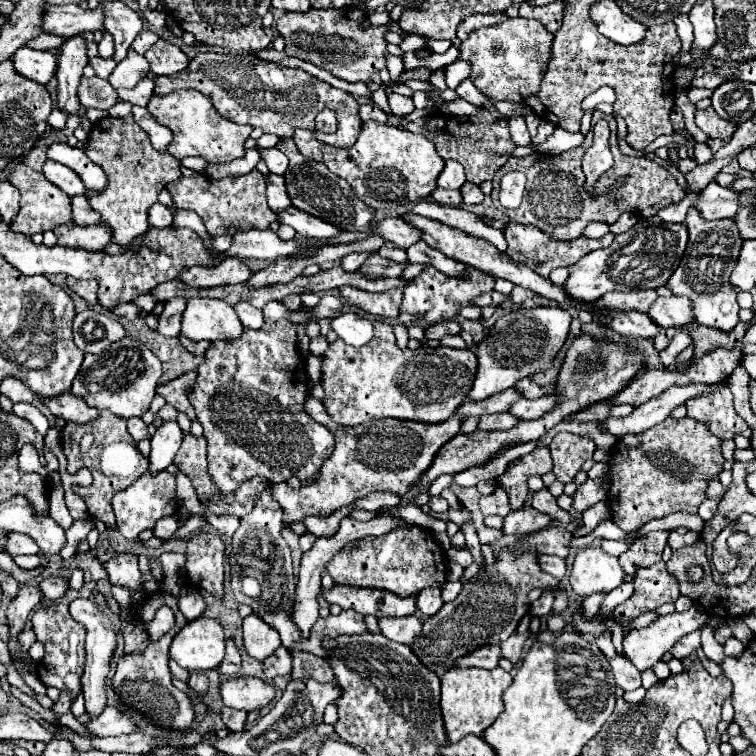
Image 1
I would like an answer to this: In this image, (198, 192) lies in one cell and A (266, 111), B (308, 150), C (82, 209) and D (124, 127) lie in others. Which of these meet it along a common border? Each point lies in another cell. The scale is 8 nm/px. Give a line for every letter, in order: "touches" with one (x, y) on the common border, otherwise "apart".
A: apart
B: apart
C: apart
D: touches (173, 180)

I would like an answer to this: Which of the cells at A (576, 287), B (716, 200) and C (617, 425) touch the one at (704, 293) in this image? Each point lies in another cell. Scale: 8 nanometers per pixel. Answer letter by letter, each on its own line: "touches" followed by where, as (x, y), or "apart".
A: touches (683, 252)
B: touches (708, 219)
C: apart

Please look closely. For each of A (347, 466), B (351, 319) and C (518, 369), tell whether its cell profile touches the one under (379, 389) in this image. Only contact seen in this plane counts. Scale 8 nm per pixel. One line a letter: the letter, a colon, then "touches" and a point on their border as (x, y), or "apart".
A: touches (380, 419)
B: touches (362, 345)
C: touches (475, 372)

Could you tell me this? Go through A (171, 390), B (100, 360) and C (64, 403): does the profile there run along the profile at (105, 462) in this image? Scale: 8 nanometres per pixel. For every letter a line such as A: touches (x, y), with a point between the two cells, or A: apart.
A: apart
B: touches (113, 413)
C: touches (84, 423)

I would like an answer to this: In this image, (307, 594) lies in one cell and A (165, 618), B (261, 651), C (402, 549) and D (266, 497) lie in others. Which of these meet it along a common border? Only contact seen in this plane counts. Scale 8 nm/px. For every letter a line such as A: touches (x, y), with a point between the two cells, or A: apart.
A: apart
B: apart
C: touches (364, 537)
D: touches (294, 619)

